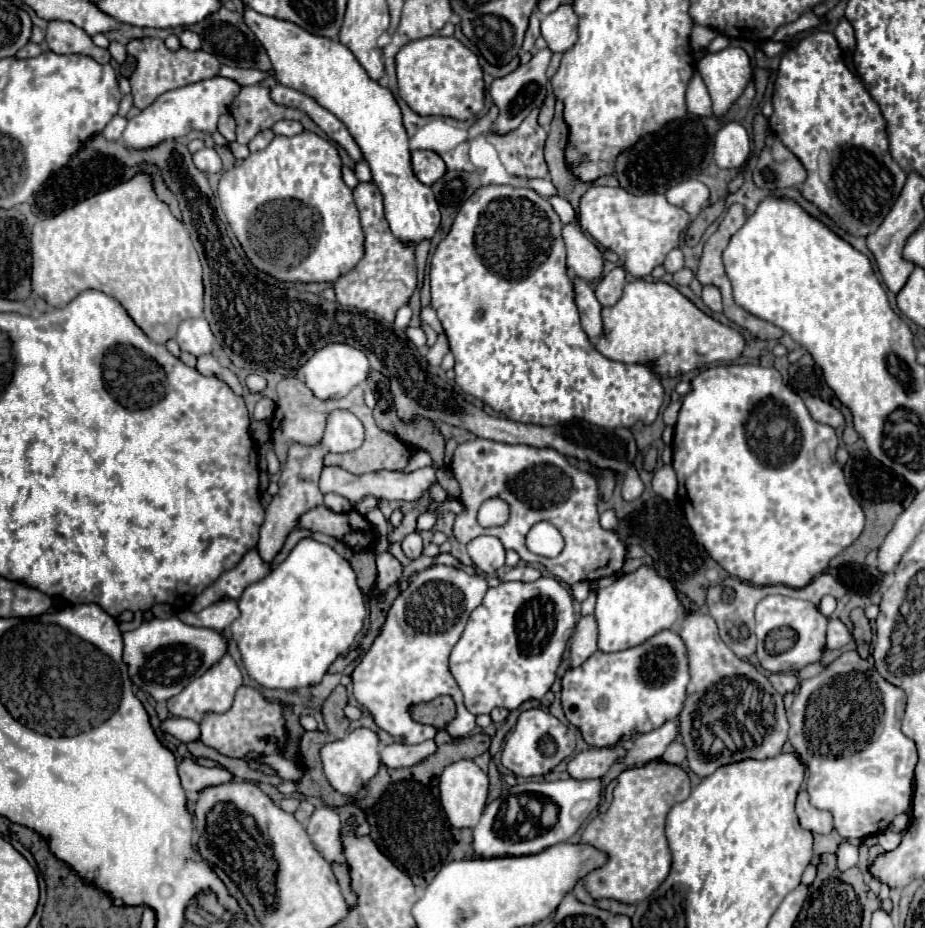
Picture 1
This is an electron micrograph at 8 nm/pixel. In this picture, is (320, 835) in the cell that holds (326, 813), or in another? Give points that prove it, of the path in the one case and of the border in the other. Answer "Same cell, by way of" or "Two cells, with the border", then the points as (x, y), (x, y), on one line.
Same cell, by way of (326, 825)

